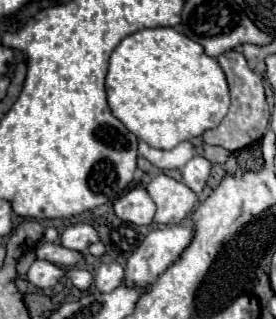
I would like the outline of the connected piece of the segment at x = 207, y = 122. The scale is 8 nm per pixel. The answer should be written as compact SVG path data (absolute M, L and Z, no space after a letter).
M145 28L127 36L111 54L105 90L111 112L127 126L127 130L159 150L171 150L179 142L219 126L229 108L227 80L219 62L207 56L201 44L175 28Z

